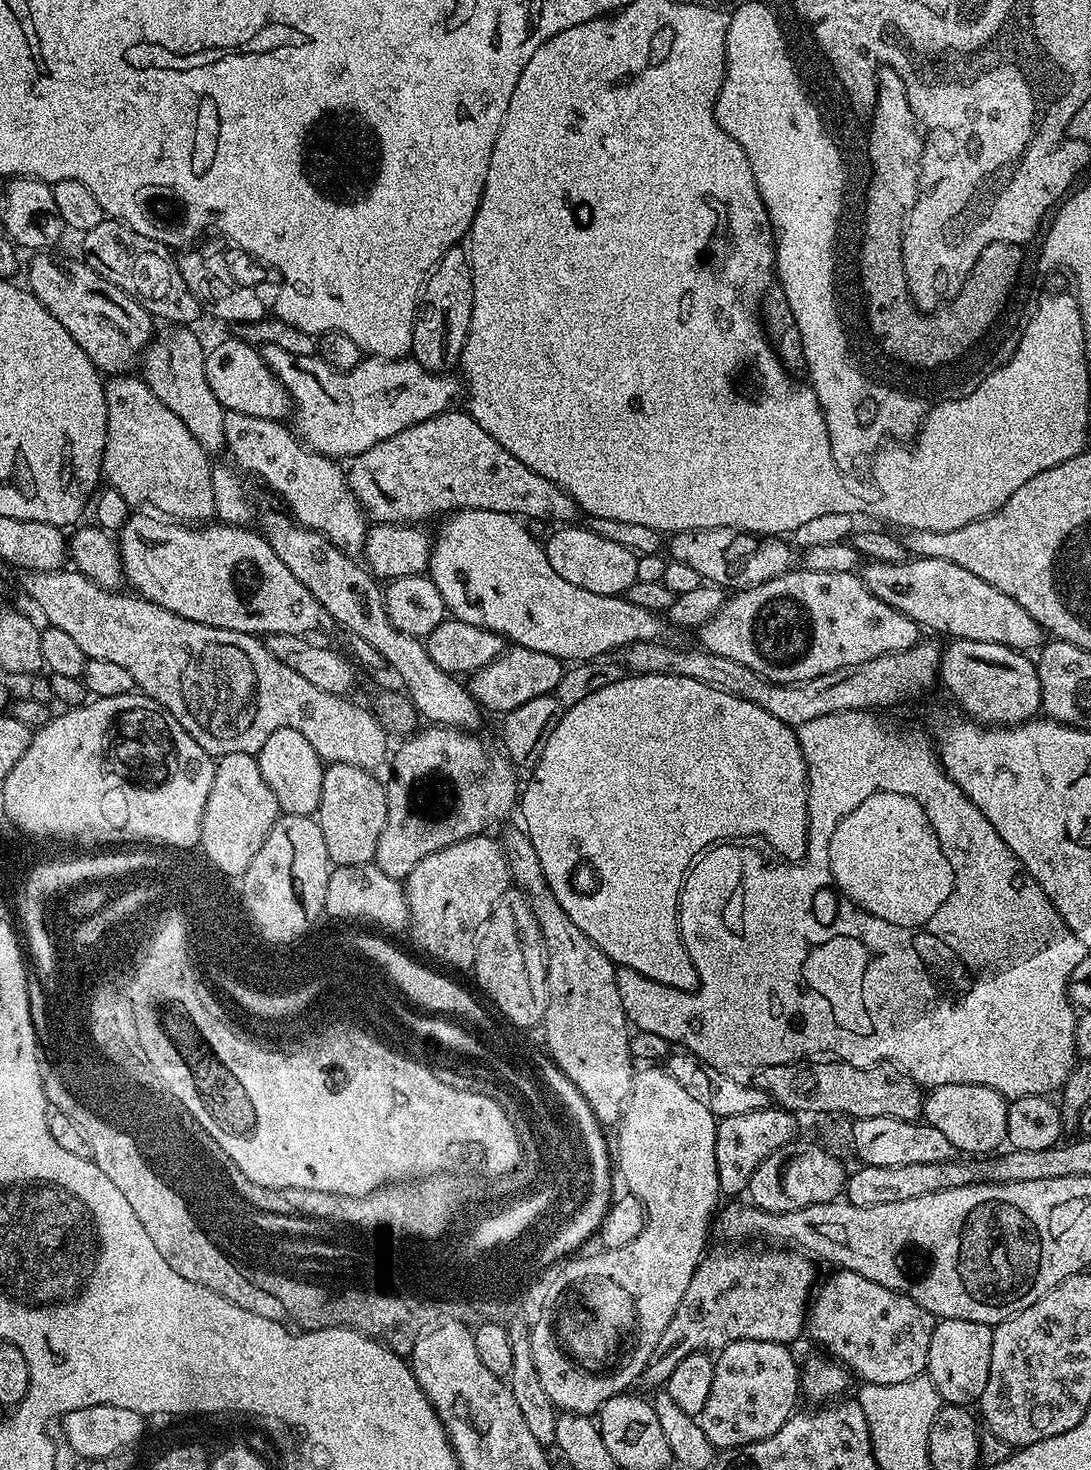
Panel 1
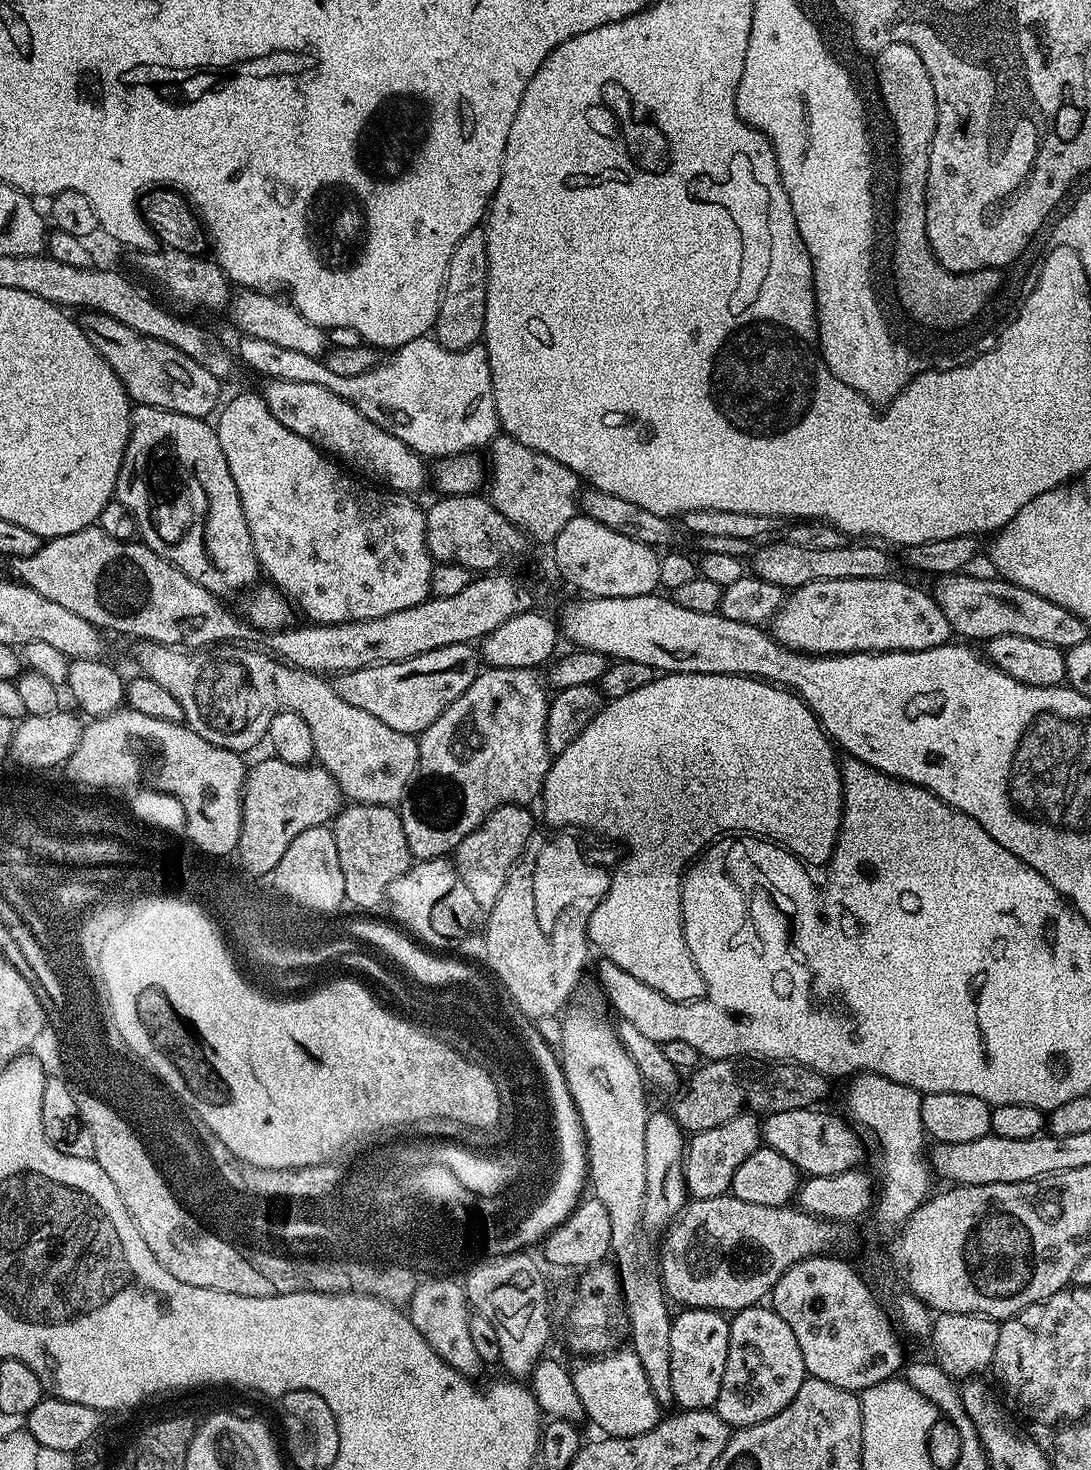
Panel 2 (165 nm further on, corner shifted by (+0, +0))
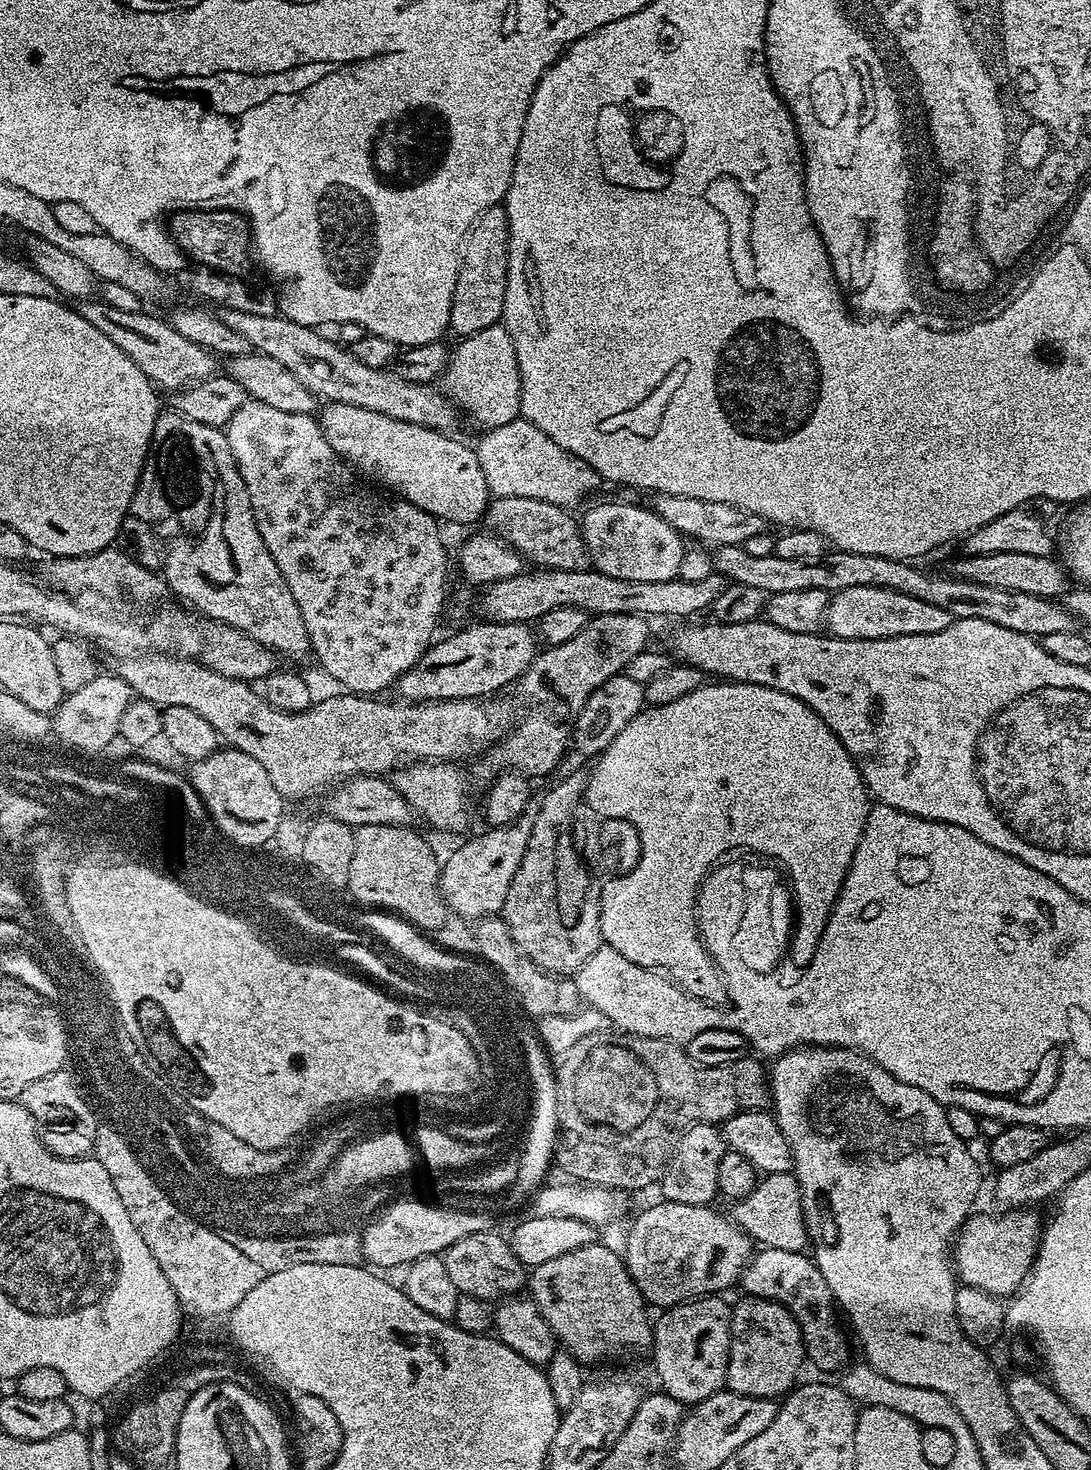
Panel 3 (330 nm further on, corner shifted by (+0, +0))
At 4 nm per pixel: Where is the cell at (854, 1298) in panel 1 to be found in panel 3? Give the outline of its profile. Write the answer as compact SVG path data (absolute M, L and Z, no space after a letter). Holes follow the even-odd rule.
M761 1247L744 1267L743 1284L748 1296L774 1300L796 1319L804 1339L804 1355L809 1365L813 1364L820 1372L836 1374L849 1363L849 1333L840 1329L841 1317L832 1299L832 1291L830 1286L826 1286L826 1278L822 1278L822 1270L818 1270L811 1255L794 1250Z

